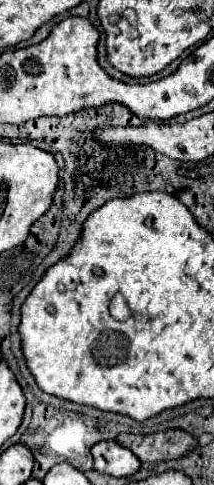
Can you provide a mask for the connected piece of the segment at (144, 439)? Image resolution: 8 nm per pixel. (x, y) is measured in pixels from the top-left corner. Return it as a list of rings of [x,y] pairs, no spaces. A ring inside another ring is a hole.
[[[162,430],[148,436],[120,434],[116,442],[132,450],[140,458],[140,462],[148,464],[180,458],[196,446],[196,438],[184,430]]]

